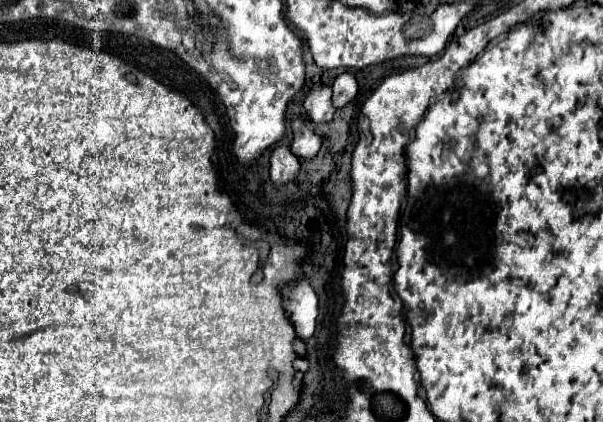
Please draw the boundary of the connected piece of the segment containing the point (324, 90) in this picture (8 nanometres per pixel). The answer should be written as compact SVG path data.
M320 87L312 91L306 101L304 101L306 115L312 123L330 123L334 115L332 107L332 89L330 87Z

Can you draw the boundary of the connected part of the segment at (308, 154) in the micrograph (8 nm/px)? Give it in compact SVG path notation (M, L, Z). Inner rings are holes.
M294 119L290 127L294 133L294 141L290 145L294 155L298 155L298 159L314 159L322 145L320 135L316 135L312 129L308 129L302 119Z

